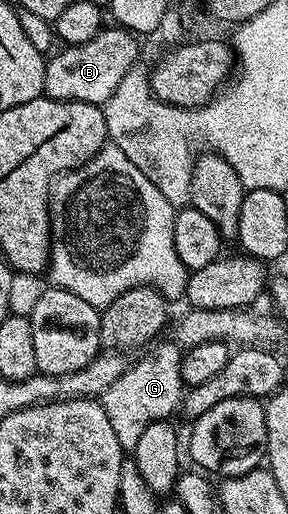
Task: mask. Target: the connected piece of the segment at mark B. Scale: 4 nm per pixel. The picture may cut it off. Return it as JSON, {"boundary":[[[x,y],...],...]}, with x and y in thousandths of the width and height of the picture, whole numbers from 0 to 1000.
{"boundary":[[[361,51],[309,82],[208,91],[163,117],[153,181],[174,195],[264,195],[354,206],[392,175],[420,167],[420,152],[458,146],[455,130],[483,109],[483,86],[469,78],[479,76],[434,54]]]}

